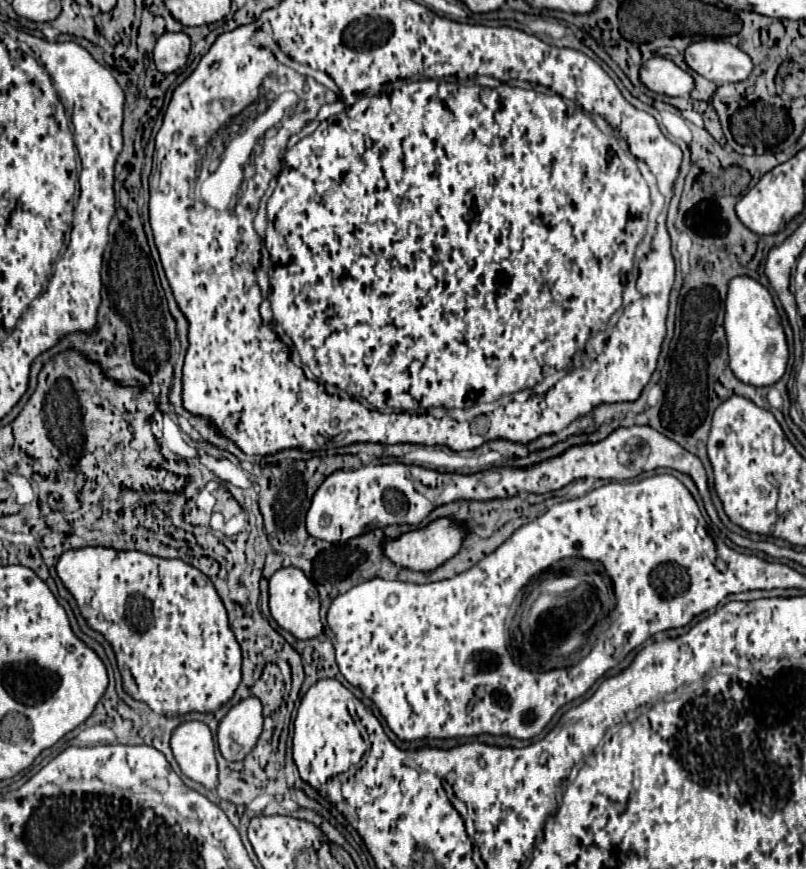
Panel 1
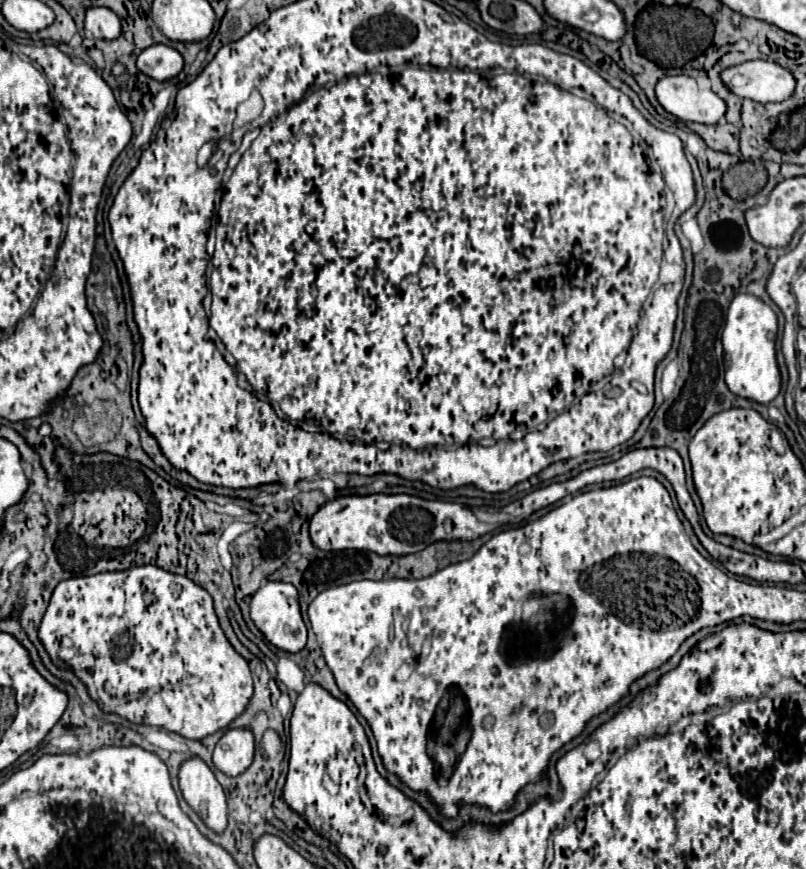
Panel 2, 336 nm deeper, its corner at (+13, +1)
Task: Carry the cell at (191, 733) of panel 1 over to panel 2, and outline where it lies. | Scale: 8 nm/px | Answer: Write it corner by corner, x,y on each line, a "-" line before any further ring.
190,757
180,765
180,791
188,805
216,833
226,829
226,797
224,791
200,757

